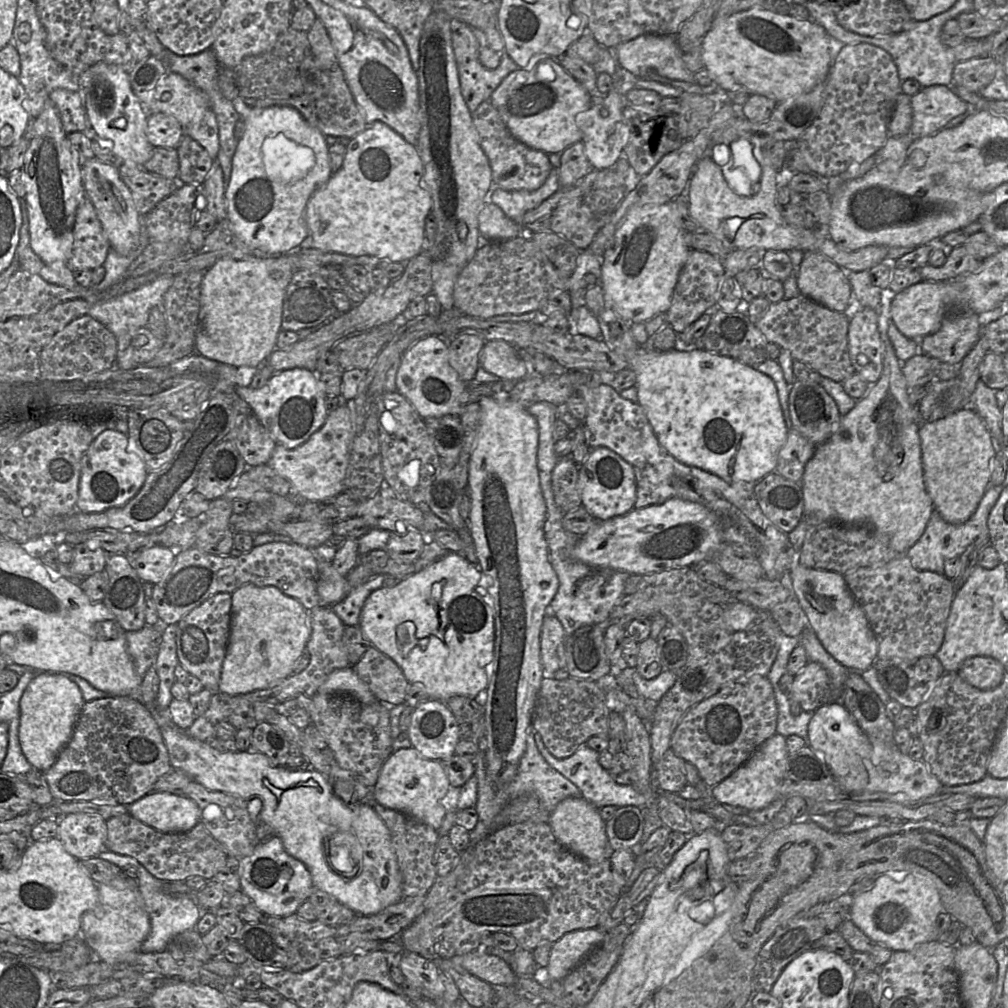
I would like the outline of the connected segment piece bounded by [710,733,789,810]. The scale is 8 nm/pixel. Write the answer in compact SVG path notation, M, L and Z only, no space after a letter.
M776 733L767 739L731 775L716 786L710 787L710 795L721 804L741 806L749 810L763 809L781 797L780 787L786 770L788 756L786 737Z

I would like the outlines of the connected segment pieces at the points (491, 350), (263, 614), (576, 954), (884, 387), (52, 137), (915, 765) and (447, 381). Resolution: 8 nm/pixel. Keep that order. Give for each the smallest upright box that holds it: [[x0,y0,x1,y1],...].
[[479,340,527,381],[218,584,310,696],[533,929,606,987],[802,312,934,555],[22,98,86,263],[807,702,943,802],[396,335,470,419]]

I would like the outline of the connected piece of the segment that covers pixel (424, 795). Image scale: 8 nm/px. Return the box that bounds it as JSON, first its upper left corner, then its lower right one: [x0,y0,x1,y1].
[374,747,450,830]

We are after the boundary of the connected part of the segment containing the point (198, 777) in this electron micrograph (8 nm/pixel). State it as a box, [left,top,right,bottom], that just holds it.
[145,701,402,916]

